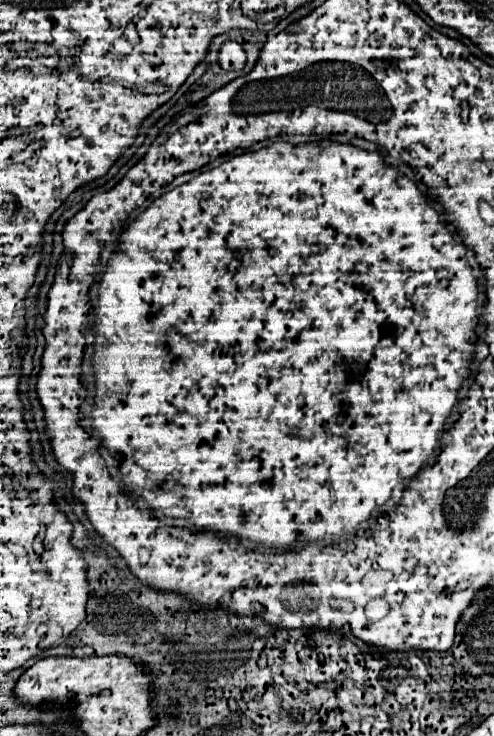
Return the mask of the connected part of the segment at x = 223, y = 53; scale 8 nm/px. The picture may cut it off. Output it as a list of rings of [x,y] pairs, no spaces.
[[[224,42],[218,54],[218,64],[224,70],[240,70],[246,62],[246,54],[238,42]]]

